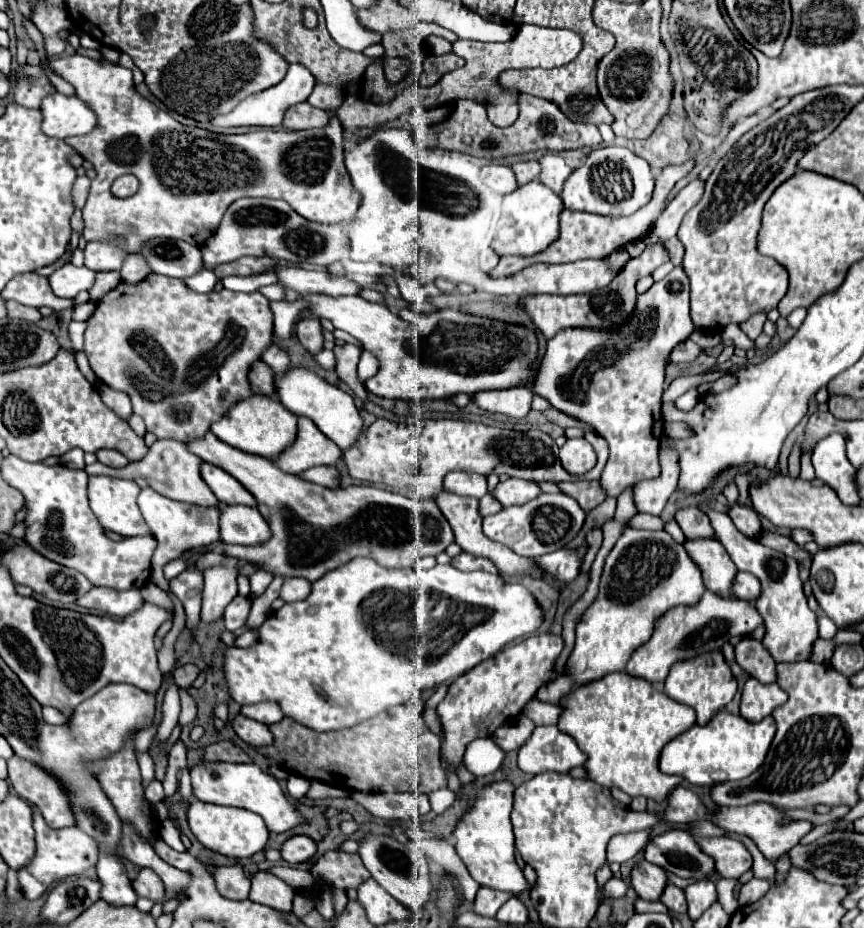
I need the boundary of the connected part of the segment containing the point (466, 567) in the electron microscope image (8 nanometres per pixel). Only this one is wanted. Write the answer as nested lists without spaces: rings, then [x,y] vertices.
[[[459,553],[457,557],[451,559],[451,565],[457,567],[459,571],[489,571],[489,573],[499,573],[497,567],[493,567],[493,561],[487,557],[475,557],[469,553]]]

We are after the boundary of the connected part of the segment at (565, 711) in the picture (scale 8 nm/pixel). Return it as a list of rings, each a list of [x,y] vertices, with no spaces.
[[[625,671],[605,675],[605,679],[595,679],[593,683],[585,683],[577,687],[575,691],[567,693],[559,701],[561,715],[557,721],[559,731],[571,735],[577,743],[577,747],[587,753],[587,773],[589,779],[593,779],[599,785],[605,787],[619,787],[631,797],[643,795],[647,799],[655,799],[661,803],[667,799],[667,795],[683,781],[679,775],[665,775],[659,771],[659,753],[673,737],[685,733],[695,723],[695,711],[683,703],[677,703],[669,699],[665,693],[659,693],[653,689],[653,685],[641,677],[633,677]]]

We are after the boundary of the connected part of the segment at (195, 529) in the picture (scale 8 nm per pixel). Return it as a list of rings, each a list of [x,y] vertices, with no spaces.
[[[151,487],[141,489],[137,497],[139,509],[143,513],[143,519],[151,531],[151,535],[157,539],[157,549],[151,557],[151,581],[161,587],[165,593],[169,593],[169,583],[163,577],[163,567],[179,559],[185,551],[207,547],[215,541],[219,541],[219,527],[217,527],[217,507],[193,507],[189,503],[177,503],[173,499],[165,499],[163,495],[157,495]]]

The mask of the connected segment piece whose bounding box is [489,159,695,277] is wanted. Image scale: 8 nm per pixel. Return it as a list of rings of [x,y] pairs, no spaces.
[[[689,159],[681,165],[665,165],[661,169],[661,175],[655,177],[655,189],[653,189],[651,201],[629,217],[607,217],[607,215],[593,215],[593,213],[585,213],[585,211],[563,209],[559,213],[561,227],[559,227],[557,241],[553,241],[545,251],[531,255],[531,257],[517,257],[517,255],[501,257],[497,267],[489,271],[489,277],[509,277],[509,275],[517,273],[519,269],[525,269],[533,263],[569,263],[569,261],[579,261],[579,259],[605,259],[605,257],[609,257],[617,249],[645,237],[653,229],[653,223],[657,221],[657,217],[665,211],[665,207],[669,203],[667,201],[669,193],[673,191],[677,181],[687,177],[693,169],[695,169],[695,159]]]

